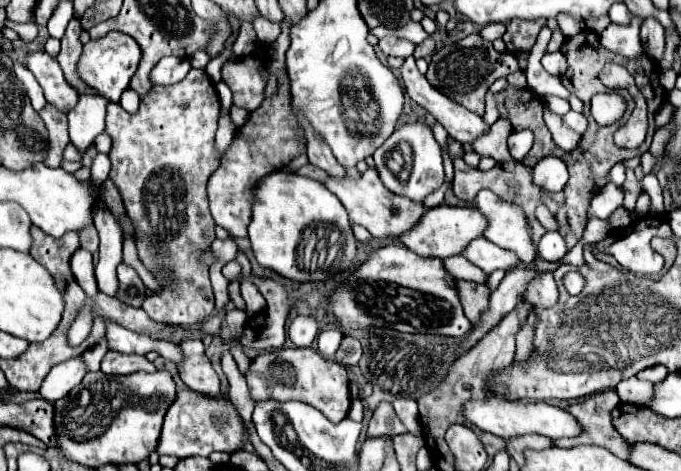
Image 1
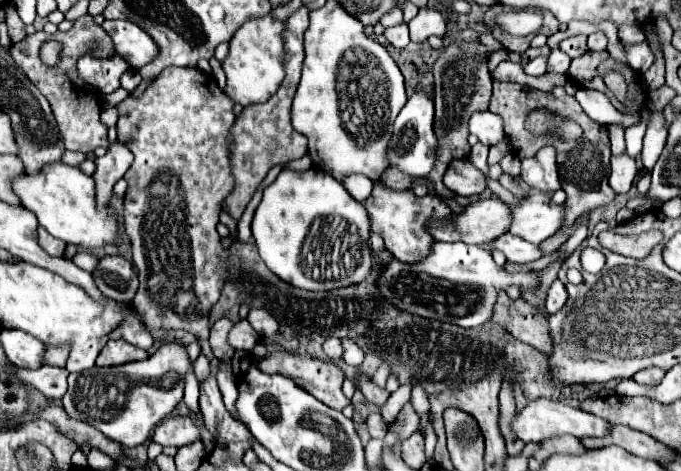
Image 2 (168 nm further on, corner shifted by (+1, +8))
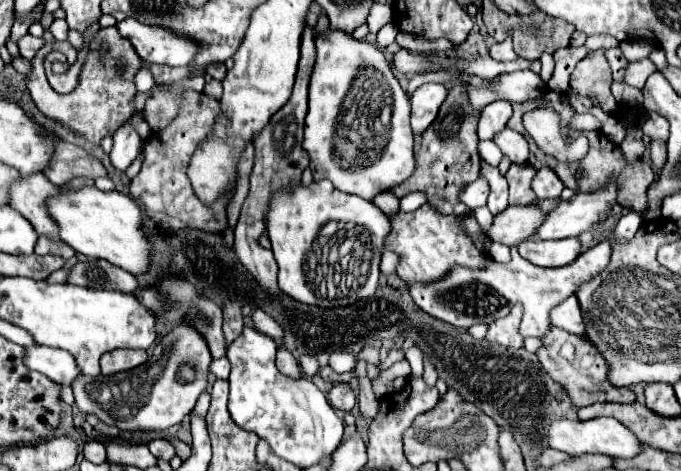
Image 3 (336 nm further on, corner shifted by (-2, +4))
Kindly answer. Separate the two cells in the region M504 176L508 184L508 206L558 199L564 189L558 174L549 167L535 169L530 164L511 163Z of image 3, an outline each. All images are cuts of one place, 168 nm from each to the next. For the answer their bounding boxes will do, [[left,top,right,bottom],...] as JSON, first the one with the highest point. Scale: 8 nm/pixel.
[[504,163,537,206],[532,167,564,201]]

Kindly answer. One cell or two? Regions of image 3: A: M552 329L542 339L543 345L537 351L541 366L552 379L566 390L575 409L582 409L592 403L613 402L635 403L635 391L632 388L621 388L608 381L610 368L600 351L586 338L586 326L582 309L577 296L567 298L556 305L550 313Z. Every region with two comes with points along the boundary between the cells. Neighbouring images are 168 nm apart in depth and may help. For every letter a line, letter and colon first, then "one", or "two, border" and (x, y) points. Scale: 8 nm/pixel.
A: two, border (552, 326), (569, 332), (585, 336)

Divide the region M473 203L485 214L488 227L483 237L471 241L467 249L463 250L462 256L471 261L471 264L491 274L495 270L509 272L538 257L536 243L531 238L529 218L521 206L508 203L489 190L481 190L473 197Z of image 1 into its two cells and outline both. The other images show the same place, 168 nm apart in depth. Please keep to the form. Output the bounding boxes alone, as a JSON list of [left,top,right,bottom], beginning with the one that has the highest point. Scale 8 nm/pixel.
[[473,190,538,265],[462,236,523,274]]

